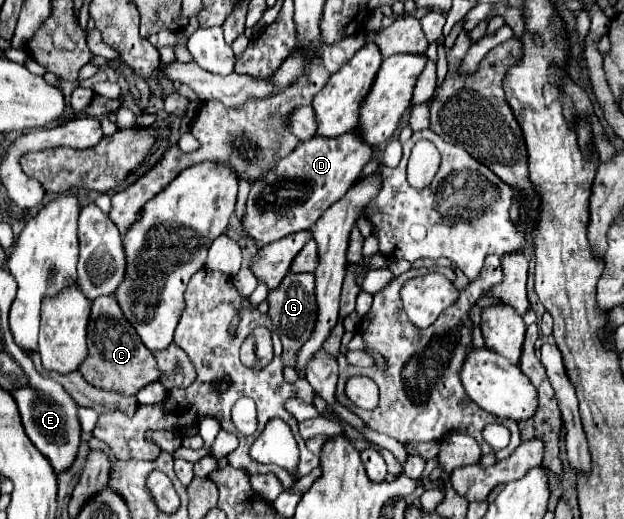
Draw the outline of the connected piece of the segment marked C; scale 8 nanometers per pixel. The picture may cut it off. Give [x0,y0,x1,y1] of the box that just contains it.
[79,297,159,395]

